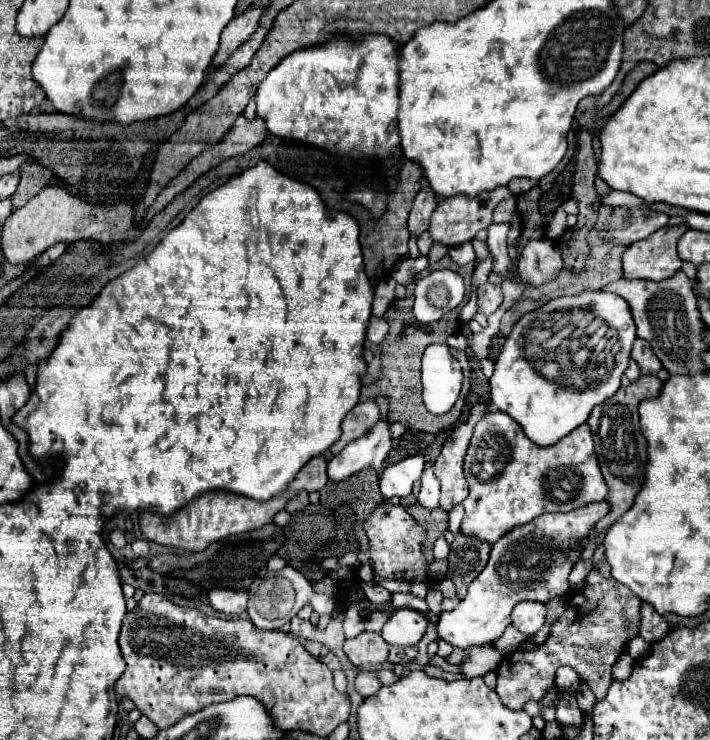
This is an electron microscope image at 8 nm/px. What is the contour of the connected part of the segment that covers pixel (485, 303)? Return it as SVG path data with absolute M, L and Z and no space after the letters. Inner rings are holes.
M486 281L482 287L478 287L478 311L484 315L494 313L502 303L502 285Z

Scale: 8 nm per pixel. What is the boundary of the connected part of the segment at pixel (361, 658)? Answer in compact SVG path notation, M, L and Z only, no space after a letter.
M362 631L360 635L346 639L344 643L346 657L360 669L372 669L386 661L388 645L378 633Z

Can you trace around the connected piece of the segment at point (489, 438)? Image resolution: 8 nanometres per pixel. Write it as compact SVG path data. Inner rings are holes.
M502 411L486 413L476 423L474 435L472 435L472 441L468 445L468 453L464 459L464 477L468 481L470 495L464 501L466 515L464 515L460 529L488 543L496 543L510 529L522 523L528 523L542 513L574 511L592 501L604 501L608 493L606 481L602 479L602 471L598 467L598 459L594 453L594 441L592 441L592 433L588 425L582 425L582 429L574 429L574 433L558 441L558 445L548 445L546 449L542 449L540 445L534 445L522 433L522 427L514 419L506 417L506 413Z

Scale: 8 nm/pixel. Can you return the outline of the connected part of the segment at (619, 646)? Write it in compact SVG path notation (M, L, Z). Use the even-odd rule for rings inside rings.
M604 561L590 571L582 591L568 595L568 605L570 609L552 625L550 635L536 651L514 651L502 659L496 693L506 707L522 709L528 699L540 699L554 685L554 673L560 665L574 667L580 679L590 683L596 699L606 695L612 683L614 661L624 651L626 641L638 635L640 599L622 583L614 581L610 565ZM626 625L630 625L630 631L626 631Z

